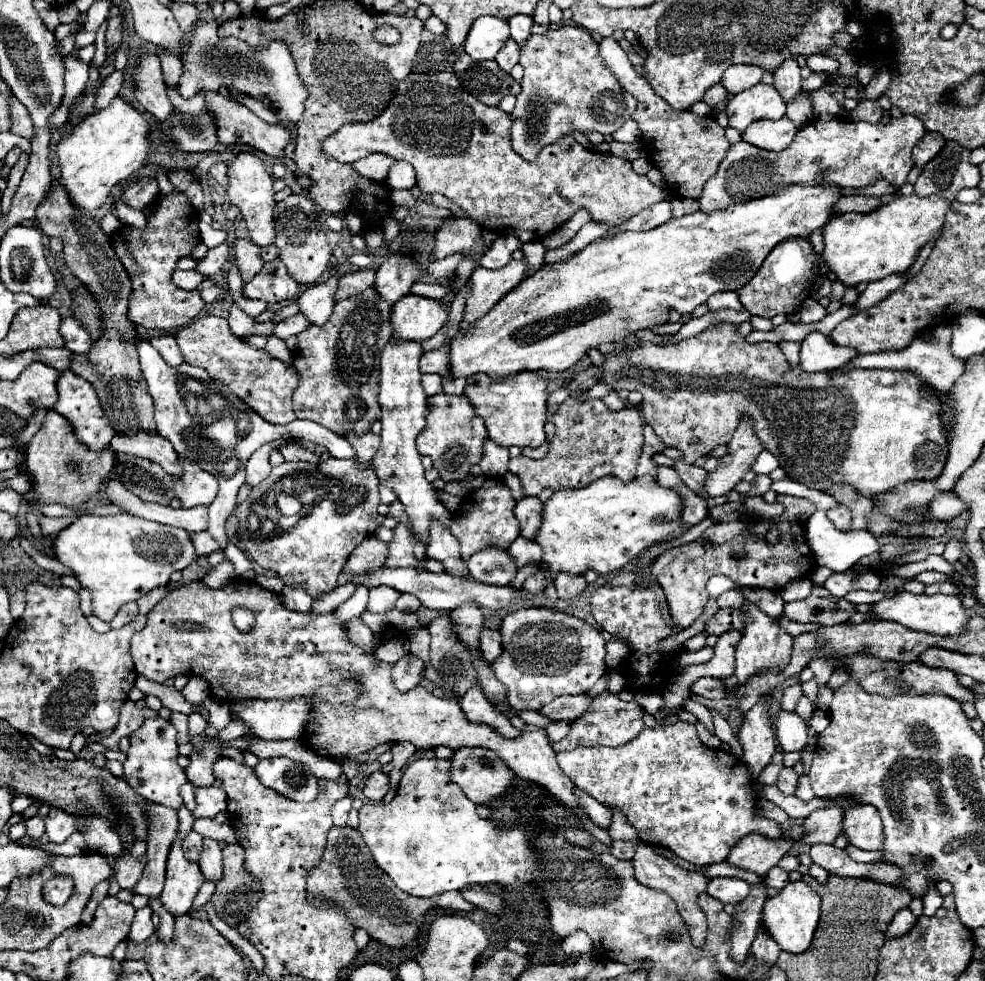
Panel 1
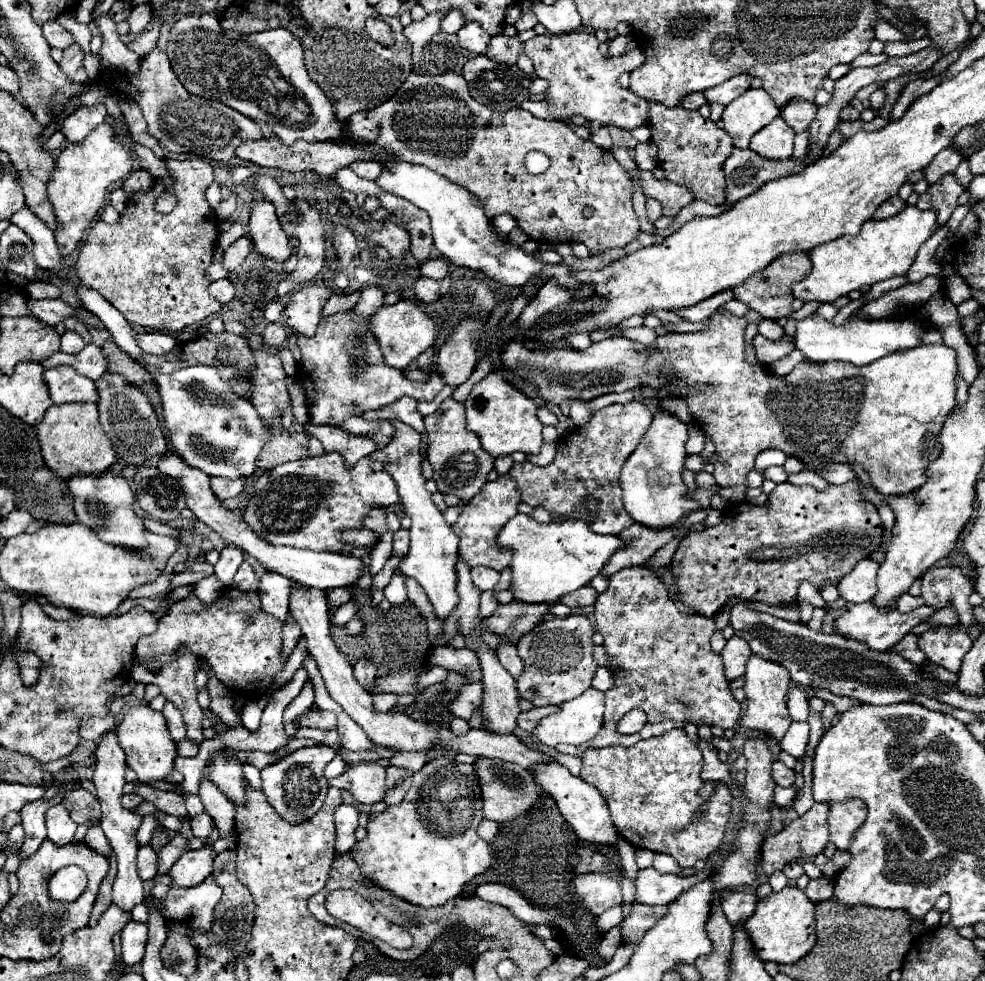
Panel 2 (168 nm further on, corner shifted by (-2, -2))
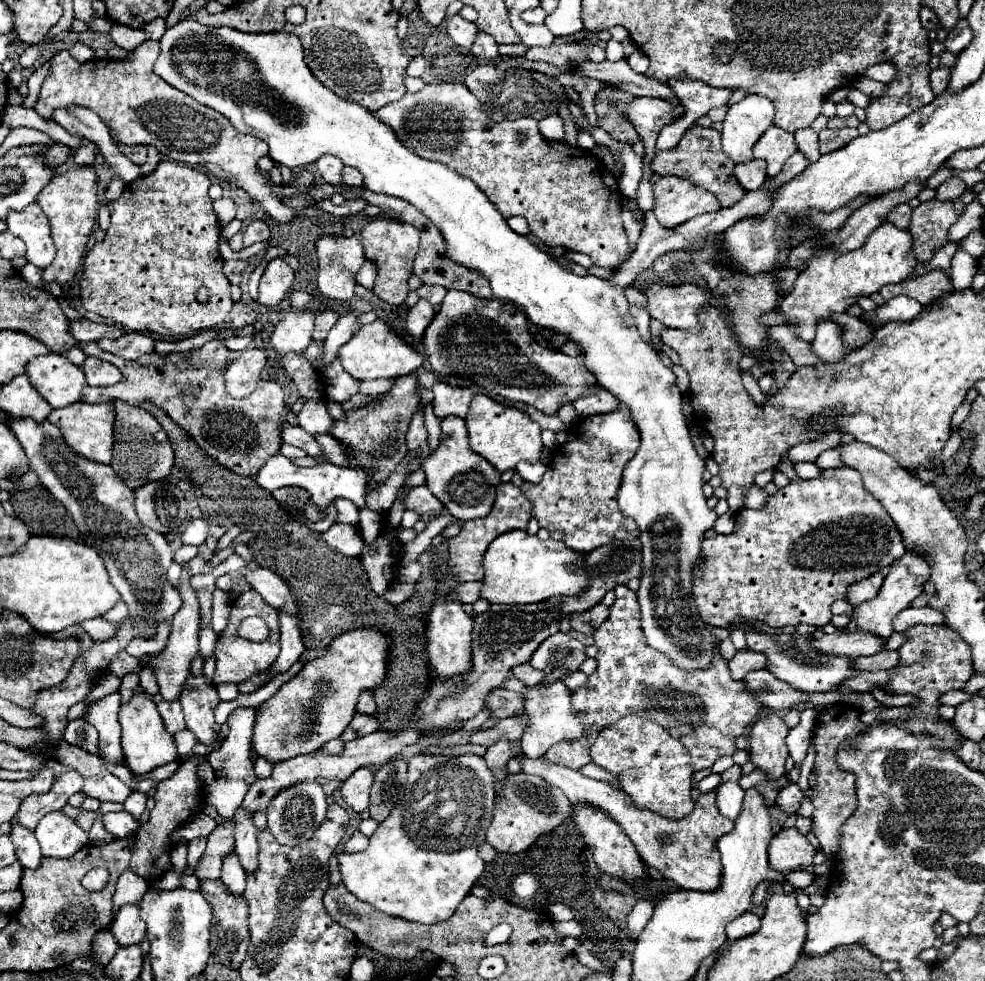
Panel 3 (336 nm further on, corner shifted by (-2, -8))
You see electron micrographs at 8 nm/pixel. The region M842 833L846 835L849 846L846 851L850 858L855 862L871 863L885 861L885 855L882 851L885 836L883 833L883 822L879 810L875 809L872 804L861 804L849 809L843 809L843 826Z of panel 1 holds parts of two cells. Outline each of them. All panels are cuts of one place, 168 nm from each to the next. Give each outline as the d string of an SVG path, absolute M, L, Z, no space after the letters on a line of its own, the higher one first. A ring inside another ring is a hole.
M872 804L843 809L842 833L851 846L864 851L882 851L885 836L879 810Z
M846 846L846 851L855 862L871 863L885 861L884 852L859 850L856 846Z

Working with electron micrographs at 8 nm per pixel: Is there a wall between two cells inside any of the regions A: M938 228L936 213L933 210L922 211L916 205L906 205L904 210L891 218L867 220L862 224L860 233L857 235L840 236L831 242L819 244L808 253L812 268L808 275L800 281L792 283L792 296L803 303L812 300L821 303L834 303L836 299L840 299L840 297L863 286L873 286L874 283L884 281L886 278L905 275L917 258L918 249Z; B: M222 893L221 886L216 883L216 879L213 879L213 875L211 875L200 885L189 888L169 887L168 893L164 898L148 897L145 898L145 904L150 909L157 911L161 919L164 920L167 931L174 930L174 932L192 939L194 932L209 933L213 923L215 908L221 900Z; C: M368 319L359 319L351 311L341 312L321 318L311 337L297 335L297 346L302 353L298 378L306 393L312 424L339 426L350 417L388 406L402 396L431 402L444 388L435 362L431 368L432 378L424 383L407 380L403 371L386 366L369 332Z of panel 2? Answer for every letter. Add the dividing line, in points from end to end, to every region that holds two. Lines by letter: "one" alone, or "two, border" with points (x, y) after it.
A: one
B: one
C: one

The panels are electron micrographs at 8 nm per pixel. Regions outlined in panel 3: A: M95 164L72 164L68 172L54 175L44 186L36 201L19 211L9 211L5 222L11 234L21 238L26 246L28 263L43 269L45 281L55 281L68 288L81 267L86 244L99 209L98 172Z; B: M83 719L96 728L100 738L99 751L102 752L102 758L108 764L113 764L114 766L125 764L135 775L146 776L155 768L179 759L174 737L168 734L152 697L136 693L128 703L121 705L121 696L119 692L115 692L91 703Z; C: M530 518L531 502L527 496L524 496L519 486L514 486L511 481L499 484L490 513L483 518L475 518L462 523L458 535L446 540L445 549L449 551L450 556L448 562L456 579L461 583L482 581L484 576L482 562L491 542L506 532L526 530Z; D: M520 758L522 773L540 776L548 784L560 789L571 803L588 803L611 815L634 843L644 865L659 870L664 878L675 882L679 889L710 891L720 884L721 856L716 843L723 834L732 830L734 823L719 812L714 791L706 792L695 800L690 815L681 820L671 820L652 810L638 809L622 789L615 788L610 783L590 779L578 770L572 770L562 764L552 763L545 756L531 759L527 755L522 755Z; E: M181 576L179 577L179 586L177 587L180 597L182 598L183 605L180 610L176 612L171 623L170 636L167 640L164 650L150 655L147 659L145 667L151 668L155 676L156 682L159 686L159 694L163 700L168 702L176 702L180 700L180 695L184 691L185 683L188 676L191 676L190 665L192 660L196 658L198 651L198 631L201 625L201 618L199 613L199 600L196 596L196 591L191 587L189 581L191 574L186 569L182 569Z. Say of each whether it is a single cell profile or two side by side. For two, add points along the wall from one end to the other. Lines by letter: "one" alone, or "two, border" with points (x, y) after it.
A: two, border (36, 201), (49, 222), (50, 237), (55, 252), (53, 259), (43, 269)
B: two, border (121, 705), (117, 713), (117, 719), (120, 726), (120, 747), (125, 763)
C: one
D: one
E: one

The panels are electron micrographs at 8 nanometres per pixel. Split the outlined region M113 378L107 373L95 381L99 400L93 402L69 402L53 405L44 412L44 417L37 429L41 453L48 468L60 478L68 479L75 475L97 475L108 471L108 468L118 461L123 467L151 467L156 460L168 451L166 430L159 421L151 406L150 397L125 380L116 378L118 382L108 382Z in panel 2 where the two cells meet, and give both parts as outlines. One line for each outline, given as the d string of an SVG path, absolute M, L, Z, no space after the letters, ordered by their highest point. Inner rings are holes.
M107 373L95 381L99 396L97 406L99 422L112 442L117 461L123 467L154 466L156 460L168 451L168 445L165 437L167 432L151 406L150 397L121 378L114 379L118 382L108 382L109 378L112 379L113 376Z
M69 402L50 406L35 428L44 461L60 478L101 474L117 461L112 442L99 422L97 403Z

